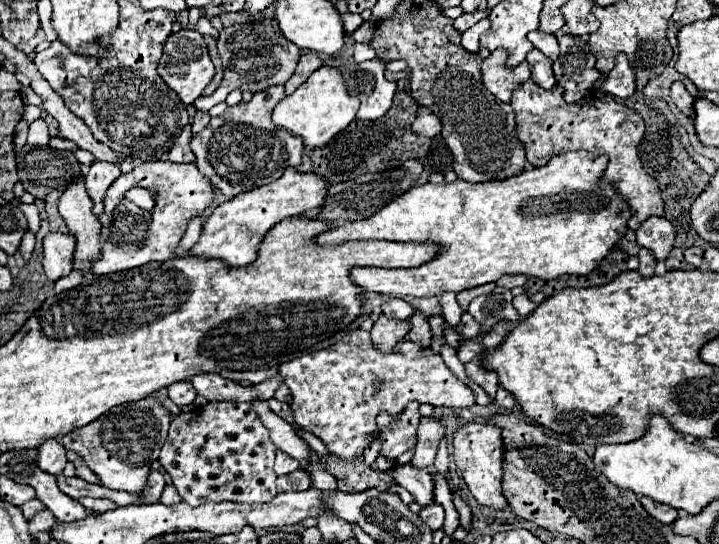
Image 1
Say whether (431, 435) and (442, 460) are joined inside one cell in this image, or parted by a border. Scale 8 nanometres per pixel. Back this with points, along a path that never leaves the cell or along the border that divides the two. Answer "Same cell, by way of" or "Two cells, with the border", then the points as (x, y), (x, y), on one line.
Two cells, with the border (434, 464), (434, 460), (440, 442), (444, 438), (446, 438)

